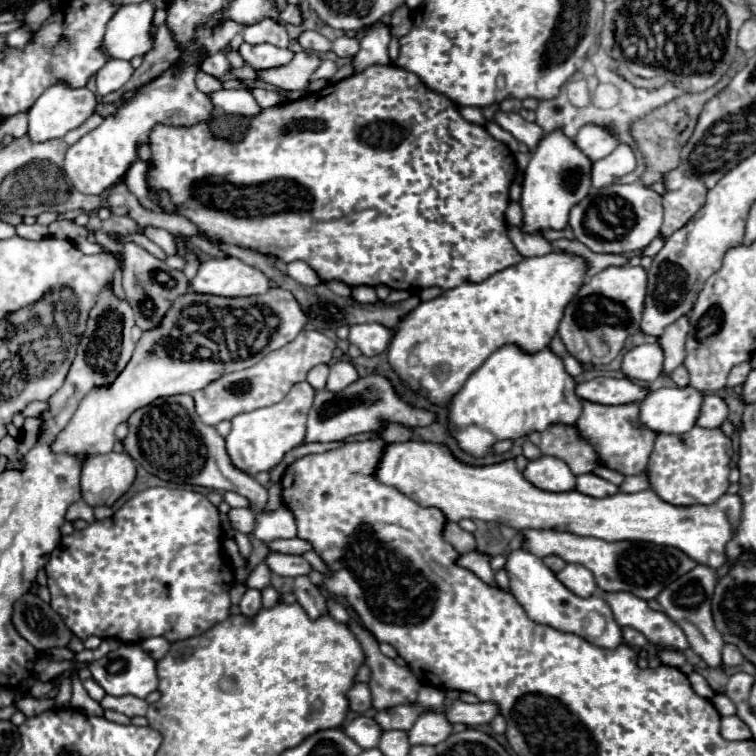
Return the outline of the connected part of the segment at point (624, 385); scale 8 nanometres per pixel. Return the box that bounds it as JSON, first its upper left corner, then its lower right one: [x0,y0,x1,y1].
[575,378,649,404]

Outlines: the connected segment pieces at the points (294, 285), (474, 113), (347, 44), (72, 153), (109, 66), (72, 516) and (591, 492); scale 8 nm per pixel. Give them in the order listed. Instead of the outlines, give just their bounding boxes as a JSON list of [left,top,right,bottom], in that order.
[[215,242,421,330],[459,106,485,126],[333,36,359,58],[63,66,213,194],[97,60,133,96],[67,500,93,522],[577,474,619,498]]

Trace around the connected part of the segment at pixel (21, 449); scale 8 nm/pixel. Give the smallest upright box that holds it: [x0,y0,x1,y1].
[18,417,41,455]

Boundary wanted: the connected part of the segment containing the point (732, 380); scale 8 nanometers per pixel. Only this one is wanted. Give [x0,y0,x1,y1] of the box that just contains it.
[727,362,751,388]

